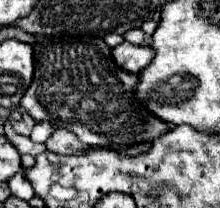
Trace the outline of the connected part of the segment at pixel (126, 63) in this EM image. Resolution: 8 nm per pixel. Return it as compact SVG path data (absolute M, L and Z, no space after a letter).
M123 42L119 46L113 48L113 58L115 62L133 74L139 74L151 60L153 60L155 52L151 46L135 46L131 42Z

